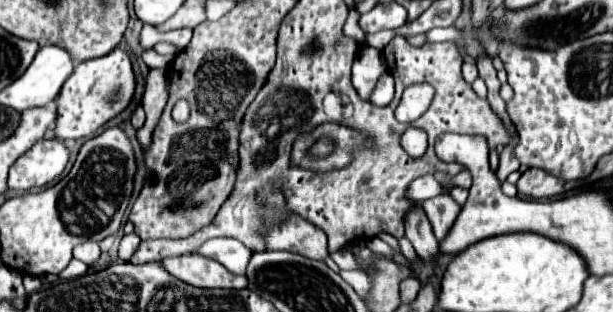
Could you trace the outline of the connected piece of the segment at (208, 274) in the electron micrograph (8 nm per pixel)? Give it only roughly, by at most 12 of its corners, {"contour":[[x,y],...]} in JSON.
{"contour":[[187,254],[161,264],[173,278],[195,288],[247,288],[207,256]]}

